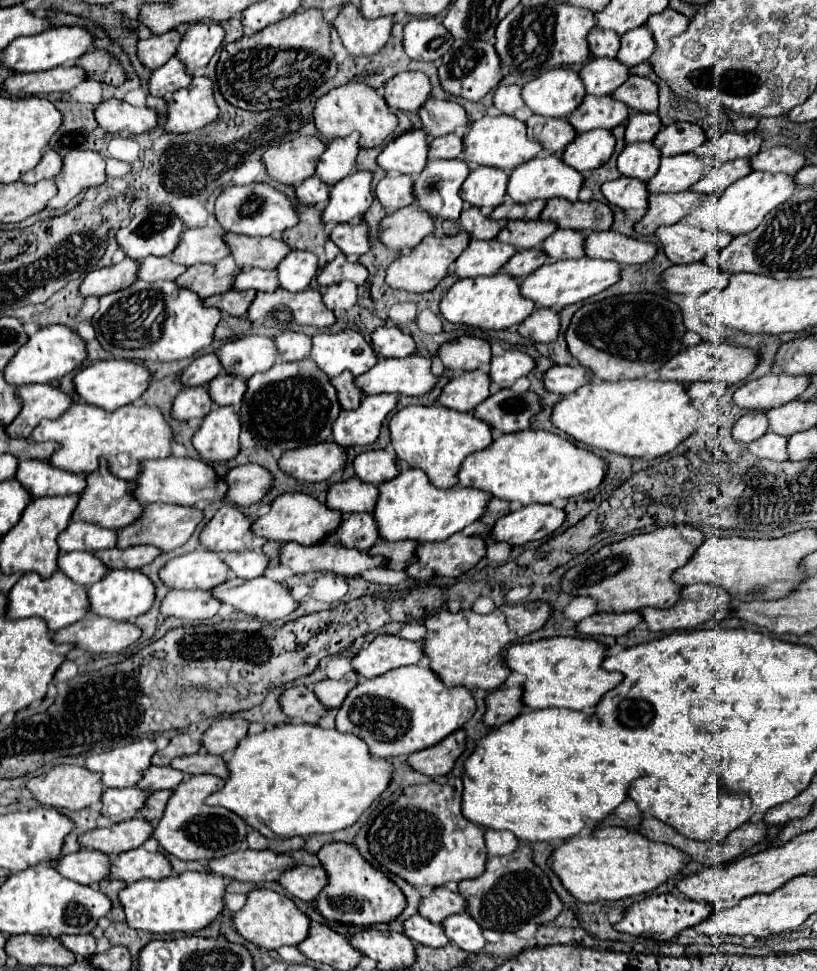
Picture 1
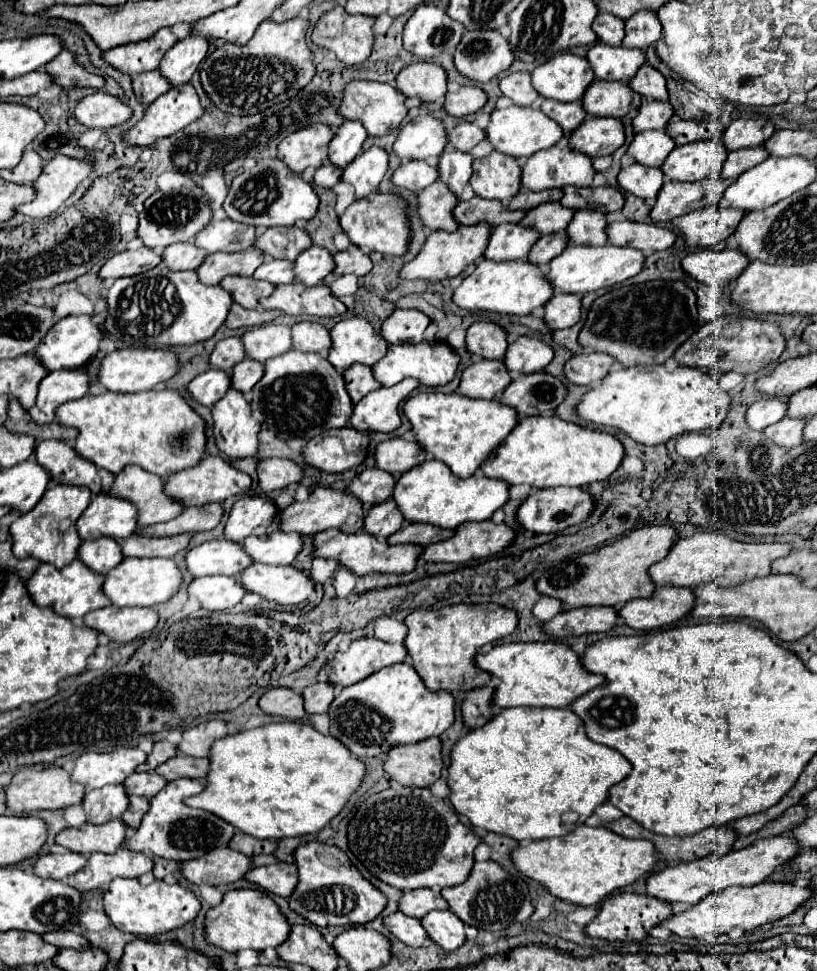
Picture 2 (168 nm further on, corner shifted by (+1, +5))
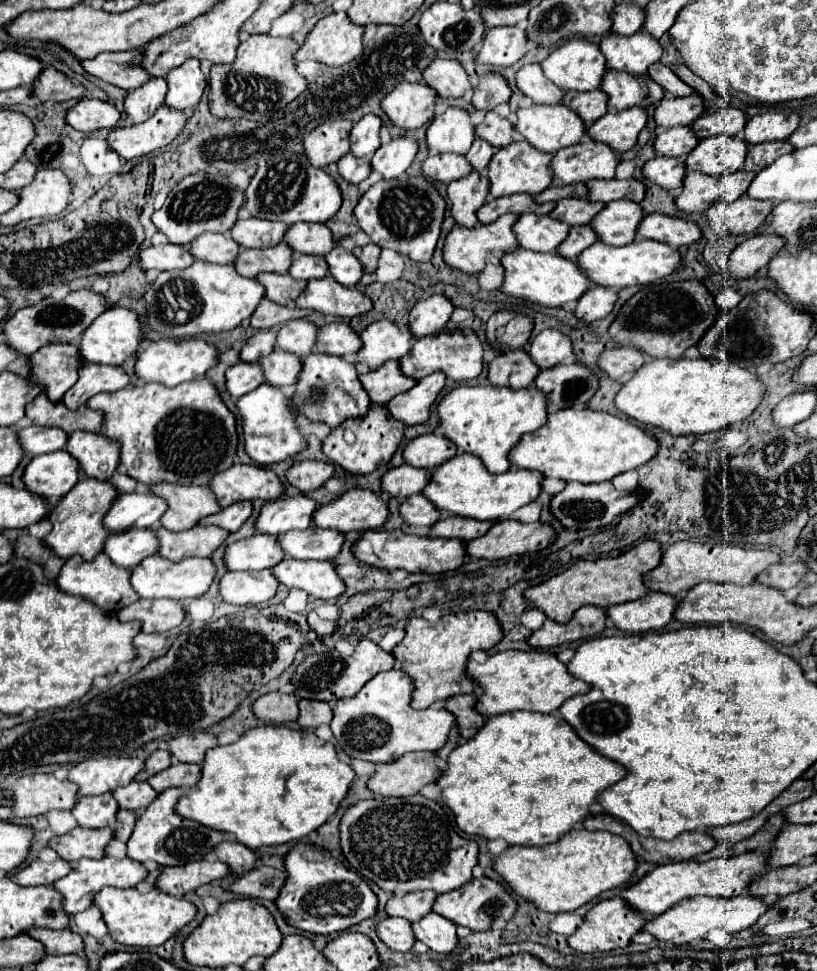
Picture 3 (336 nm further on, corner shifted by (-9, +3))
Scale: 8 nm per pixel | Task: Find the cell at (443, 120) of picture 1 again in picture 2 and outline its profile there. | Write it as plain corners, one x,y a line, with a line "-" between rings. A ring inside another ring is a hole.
463,85
455,93
445,95
445,111
453,117
477,113
487,103
487,93
475,85

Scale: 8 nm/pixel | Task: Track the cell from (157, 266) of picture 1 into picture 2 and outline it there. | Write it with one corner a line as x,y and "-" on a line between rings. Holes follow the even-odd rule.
173,243
163,251
165,265
173,271
185,271
185,269
197,269
205,261
207,253
199,249
195,243

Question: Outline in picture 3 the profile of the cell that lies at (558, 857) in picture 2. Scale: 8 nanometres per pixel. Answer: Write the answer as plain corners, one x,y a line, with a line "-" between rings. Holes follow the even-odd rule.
573,829
545,847
509,847
493,861
495,869
515,893
531,899
547,913
575,911
593,901
599,893
625,885
637,871
637,863
639,857
631,853
623,837
587,829

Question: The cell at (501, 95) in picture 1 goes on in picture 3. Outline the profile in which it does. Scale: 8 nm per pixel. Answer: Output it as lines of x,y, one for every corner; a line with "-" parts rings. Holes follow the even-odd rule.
525,65
515,75
517,89
537,105
553,105
561,101
563,91
555,87
541,71
541,65

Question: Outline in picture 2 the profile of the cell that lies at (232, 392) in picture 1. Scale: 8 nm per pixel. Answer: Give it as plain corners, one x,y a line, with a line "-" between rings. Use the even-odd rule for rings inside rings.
243,359
241,363
237,363
237,367
231,369
231,377
233,377
233,389
249,393
263,377
265,373
265,365
261,361
255,359

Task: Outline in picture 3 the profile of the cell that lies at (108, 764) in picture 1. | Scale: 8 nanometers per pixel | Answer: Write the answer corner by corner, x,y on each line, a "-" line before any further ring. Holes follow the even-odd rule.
91,757
69,771
69,781
77,783
79,795
101,795
127,785
145,761
137,757

